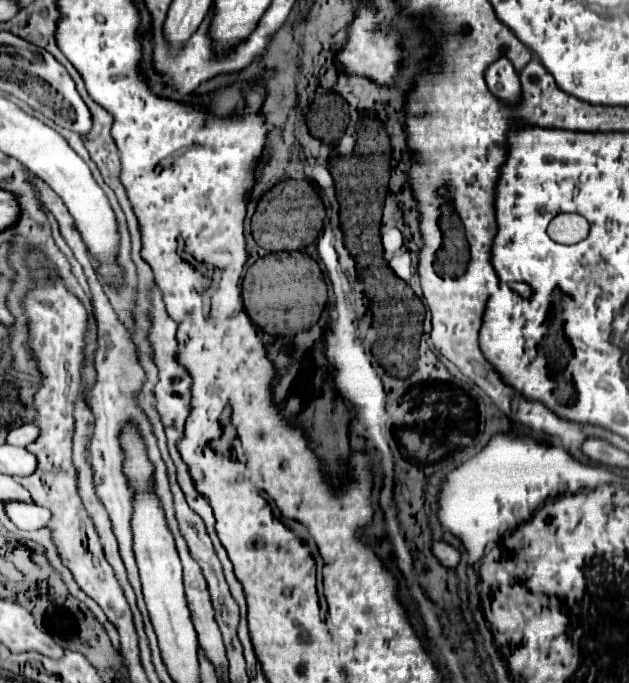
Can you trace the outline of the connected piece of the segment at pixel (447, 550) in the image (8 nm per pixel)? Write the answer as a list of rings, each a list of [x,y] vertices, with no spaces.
[[[442,539],[440,541],[434,541],[432,551],[434,551],[434,555],[438,557],[438,561],[444,567],[456,567],[460,563],[460,551],[454,545],[450,545],[450,543],[442,541]]]

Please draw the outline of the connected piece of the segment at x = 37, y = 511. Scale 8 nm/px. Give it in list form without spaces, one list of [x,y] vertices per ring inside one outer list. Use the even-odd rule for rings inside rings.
[[[6,503],[6,513],[12,519],[12,523],[18,529],[26,529],[26,531],[36,531],[36,529],[44,529],[50,523],[50,511],[40,507],[40,505],[32,505],[32,503]]]

